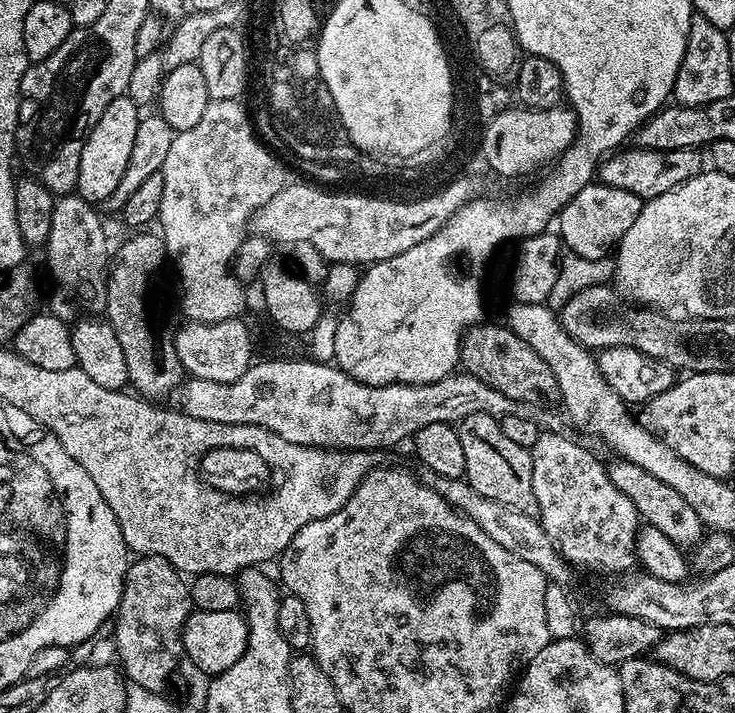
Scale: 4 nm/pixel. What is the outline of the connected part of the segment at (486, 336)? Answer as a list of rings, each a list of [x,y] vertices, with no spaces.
[[[503,323],[473,324],[464,334],[460,342],[459,367],[465,373],[482,382],[486,386],[494,386],[494,390],[502,390],[511,400],[527,404],[547,405],[548,400],[556,400],[559,384],[555,381],[554,372],[516,333]]]

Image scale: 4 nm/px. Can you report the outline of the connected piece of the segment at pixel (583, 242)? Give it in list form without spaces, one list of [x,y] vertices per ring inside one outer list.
[[[593,182],[578,190],[570,202],[566,202],[558,217],[558,235],[563,247],[571,255],[590,258],[591,260],[605,259],[619,244],[620,240],[634,226],[634,218],[642,210],[644,201],[638,194],[630,194],[630,190],[618,190],[618,186],[606,186]]]

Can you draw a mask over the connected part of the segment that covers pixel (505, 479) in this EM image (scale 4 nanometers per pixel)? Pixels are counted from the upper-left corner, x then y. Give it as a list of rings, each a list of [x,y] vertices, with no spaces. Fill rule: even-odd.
[[[470,414],[462,418],[458,421],[456,433],[462,442],[462,455],[466,458],[464,476],[468,484],[474,486],[478,494],[486,494],[486,498],[494,498],[494,502],[502,502],[526,514],[536,516],[538,498],[534,498],[531,451],[506,438],[500,420],[490,414]]]

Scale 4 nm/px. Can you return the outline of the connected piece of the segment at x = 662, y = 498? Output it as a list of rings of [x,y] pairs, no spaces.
[[[613,459],[607,465],[608,477],[622,494],[630,498],[635,510],[641,519],[648,525],[658,528],[665,536],[682,548],[693,547],[703,539],[706,527],[698,518],[695,510],[691,508],[679,492],[660,482],[644,469],[623,459]]]

